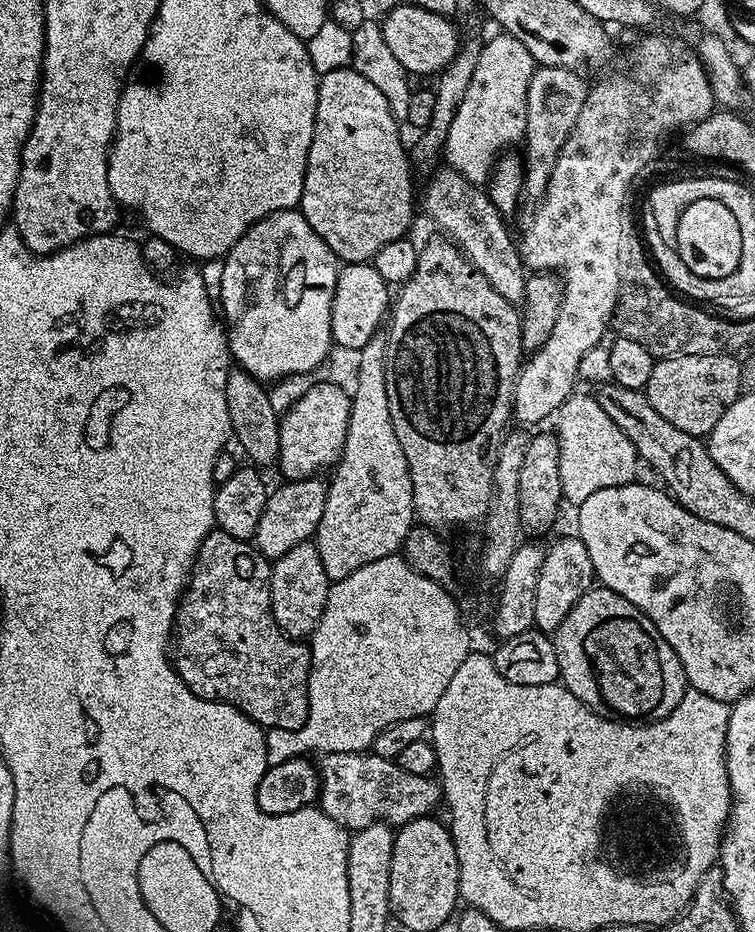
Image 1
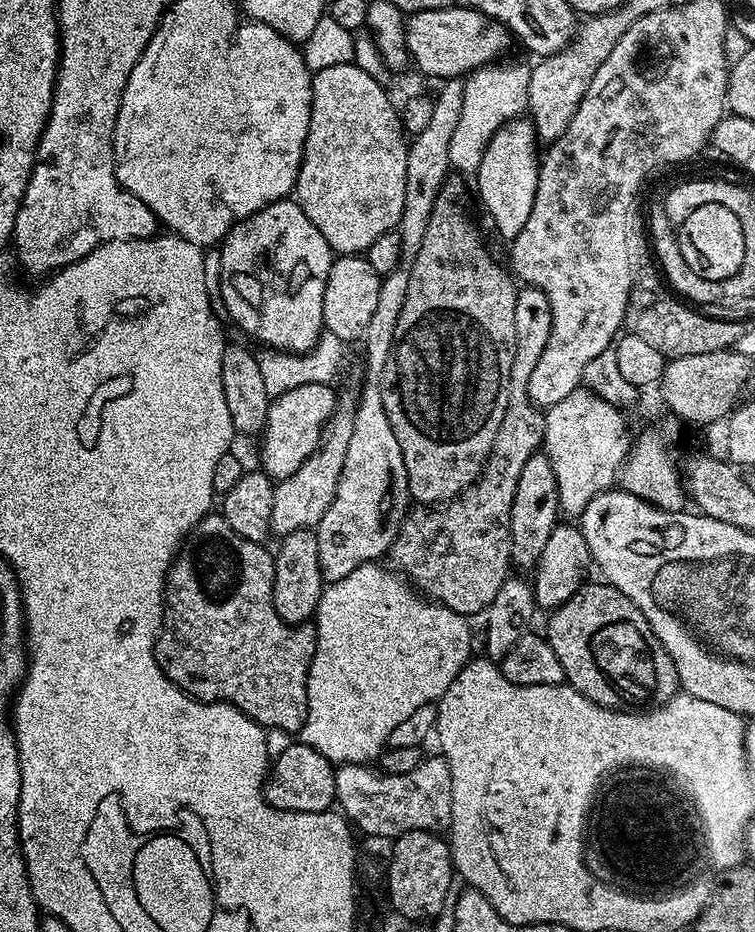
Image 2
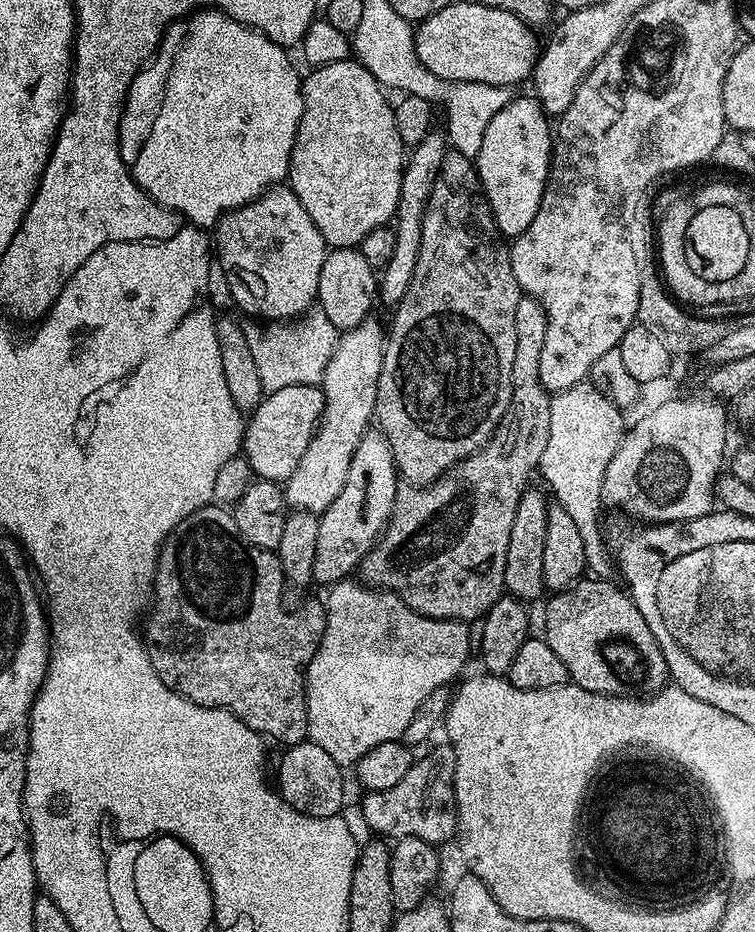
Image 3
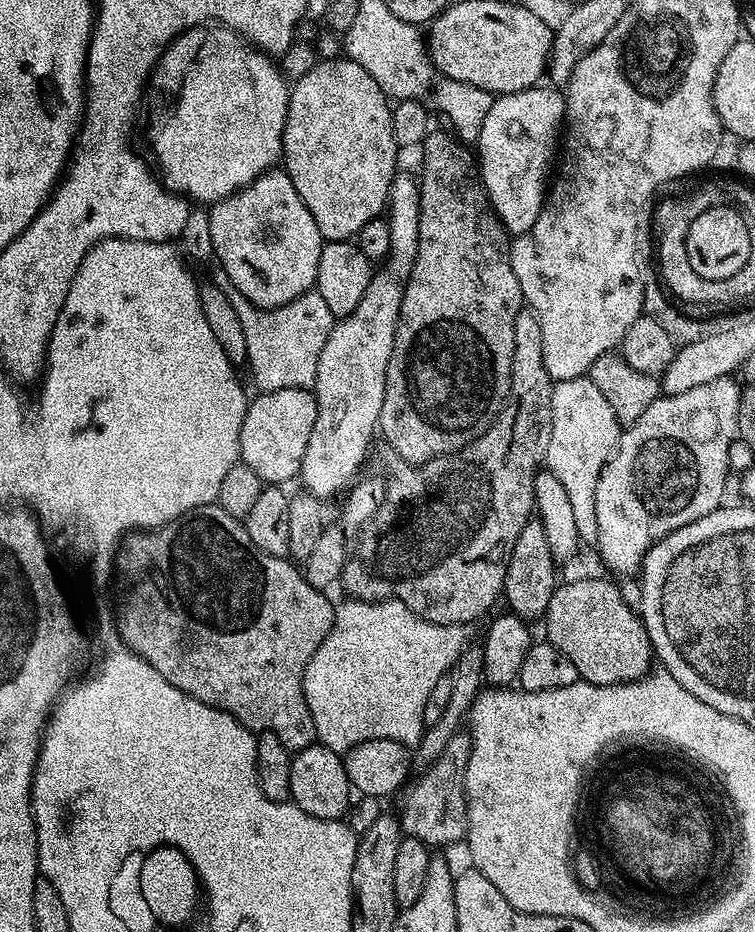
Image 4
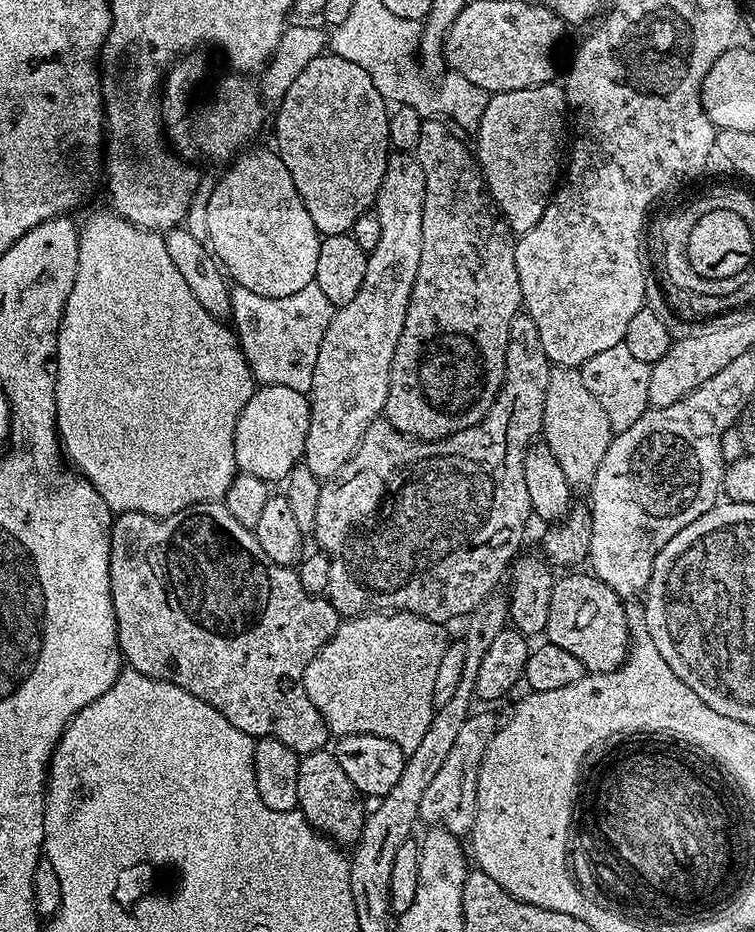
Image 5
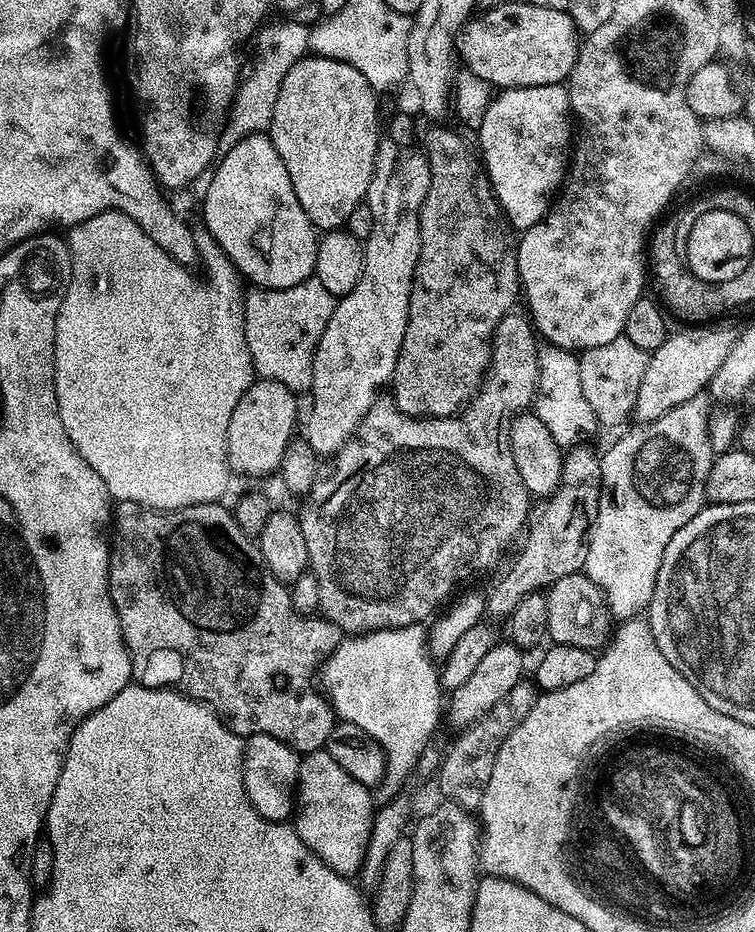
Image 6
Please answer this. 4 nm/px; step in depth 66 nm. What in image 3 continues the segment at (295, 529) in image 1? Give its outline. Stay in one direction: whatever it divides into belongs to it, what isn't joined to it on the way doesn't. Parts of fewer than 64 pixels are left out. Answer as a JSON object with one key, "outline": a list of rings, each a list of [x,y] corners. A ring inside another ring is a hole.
{"outline":[[[375,318],[364,320],[349,332],[339,333],[336,349],[326,366],[322,385],[324,412],[320,415],[320,423],[316,425],[316,434],[310,446],[306,446],[302,462],[298,462],[294,474],[290,474],[283,485],[284,499],[289,509],[319,514],[327,510],[338,494],[342,494],[342,486],[346,486],[346,474],[350,474],[354,450],[358,450],[358,442],[362,442],[370,430],[376,414],[376,395],[385,343],[385,325],[380,325]]]}

